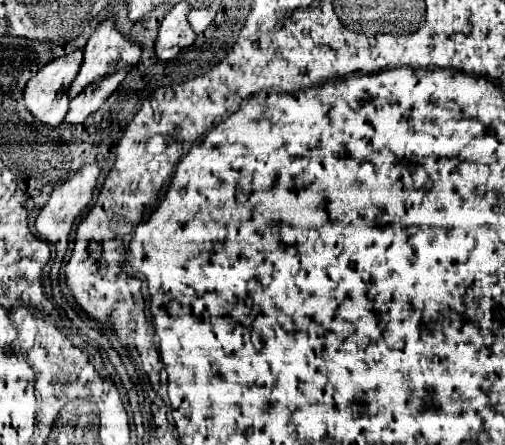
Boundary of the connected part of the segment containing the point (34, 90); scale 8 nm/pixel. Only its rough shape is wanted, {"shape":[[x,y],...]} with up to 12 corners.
{"shape":[[83,53],[49,61],[23,89],[37,123],[57,127]]}

